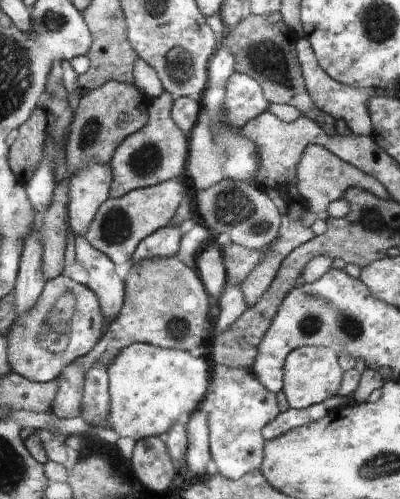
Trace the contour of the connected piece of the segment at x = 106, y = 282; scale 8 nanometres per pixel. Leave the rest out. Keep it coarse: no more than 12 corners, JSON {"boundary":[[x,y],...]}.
{"boundary":[[86,238],[74,242],[105,324],[118,318],[125,282]]}

